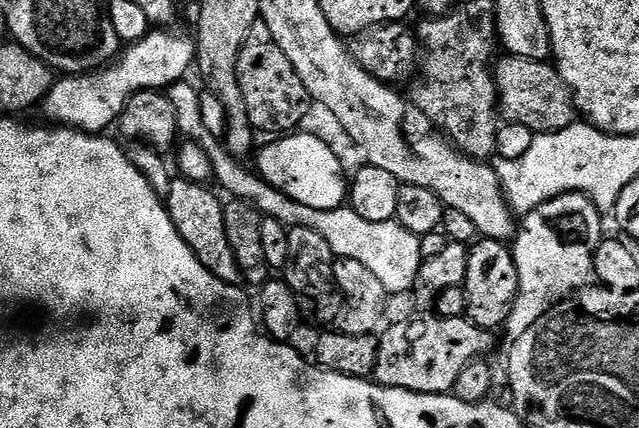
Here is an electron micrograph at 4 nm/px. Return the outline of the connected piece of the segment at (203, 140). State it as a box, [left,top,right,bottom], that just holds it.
[165,80,425,295]

